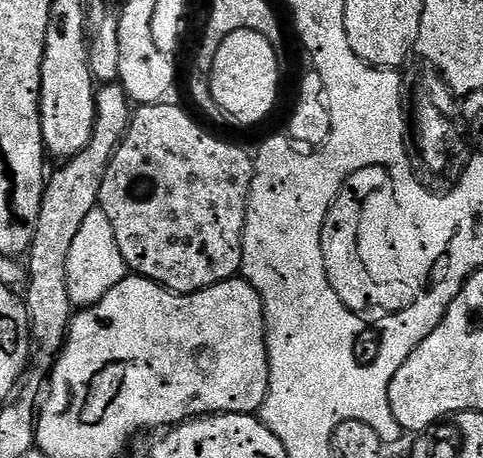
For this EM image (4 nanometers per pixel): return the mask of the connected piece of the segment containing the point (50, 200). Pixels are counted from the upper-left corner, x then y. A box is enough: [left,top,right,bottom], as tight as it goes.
[24,82,132,369]

